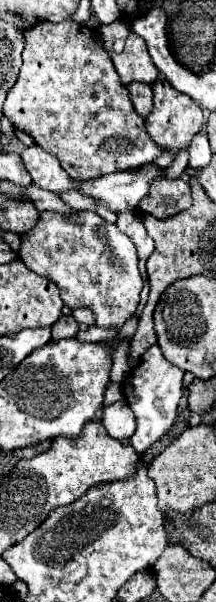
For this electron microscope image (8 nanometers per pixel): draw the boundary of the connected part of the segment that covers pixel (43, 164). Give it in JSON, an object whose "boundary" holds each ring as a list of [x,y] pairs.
{"boundary":[[[33,144],[21,152],[21,162],[23,162],[25,170],[29,172],[33,184],[37,184],[39,188],[57,192],[57,194],[79,190],[79,186],[85,182],[81,178],[67,176],[67,172],[61,168],[57,156],[45,152],[37,144]]]}

